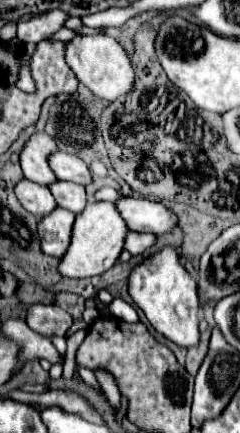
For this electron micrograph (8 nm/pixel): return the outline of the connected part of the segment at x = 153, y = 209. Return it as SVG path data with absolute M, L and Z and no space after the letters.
M123 197L117 201L117 209L131 231L165 235L177 227L177 215L157 201Z

